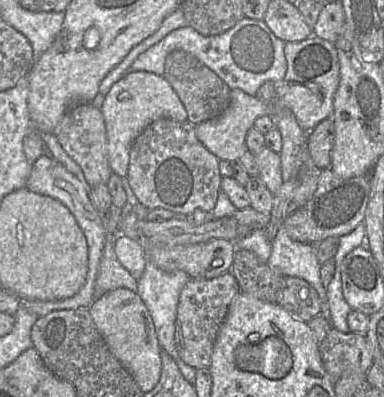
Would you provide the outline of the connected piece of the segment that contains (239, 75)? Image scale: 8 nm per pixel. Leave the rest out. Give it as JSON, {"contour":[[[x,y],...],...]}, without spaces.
{"contour":[[[243,17],[228,31],[213,36],[200,34],[186,26],[170,32],[166,37],[139,55],[129,72],[146,71],[164,75],[166,57],[174,50],[190,53],[215,72],[231,89],[239,88],[255,96],[258,88],[266,81],[280,83],[287,70],[284,54],[285,43],[274,35],[264,20]]]}

